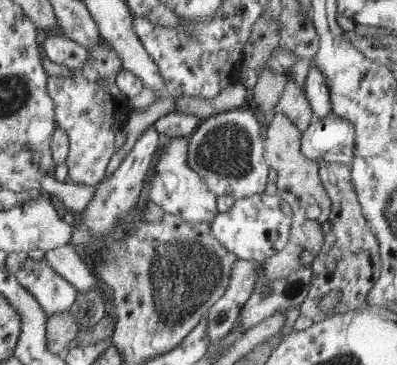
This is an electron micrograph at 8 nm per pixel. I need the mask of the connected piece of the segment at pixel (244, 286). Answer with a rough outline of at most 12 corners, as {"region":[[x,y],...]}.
{"region":[[238,258],[226,291],[207,311],[209,341],[233,329],[258,279]]}

